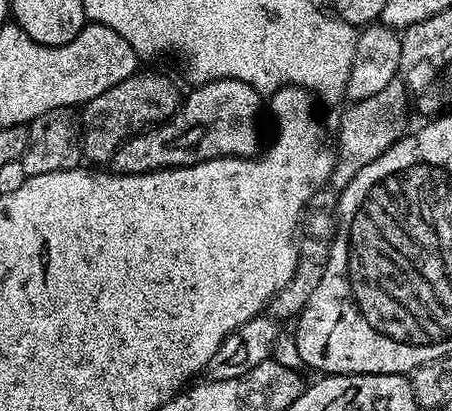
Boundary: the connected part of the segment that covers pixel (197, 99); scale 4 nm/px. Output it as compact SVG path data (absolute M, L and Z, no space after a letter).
M226 78L204 82L194 87L191 95L182 99L179 111L167 122L160 122L126 138L111 158L110 169L117 174L144 174L154 170L168 170L174 166L192 166L214 158L249 158L260 149L259 101L261 95L241 80Z

